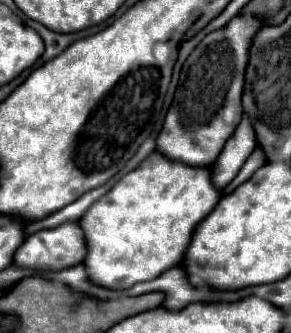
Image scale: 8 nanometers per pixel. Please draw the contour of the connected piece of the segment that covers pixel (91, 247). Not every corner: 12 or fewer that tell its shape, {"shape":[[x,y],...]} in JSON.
{"shape":[[151,154],[79,220],[89,282],[179,266],[221,194]]}

